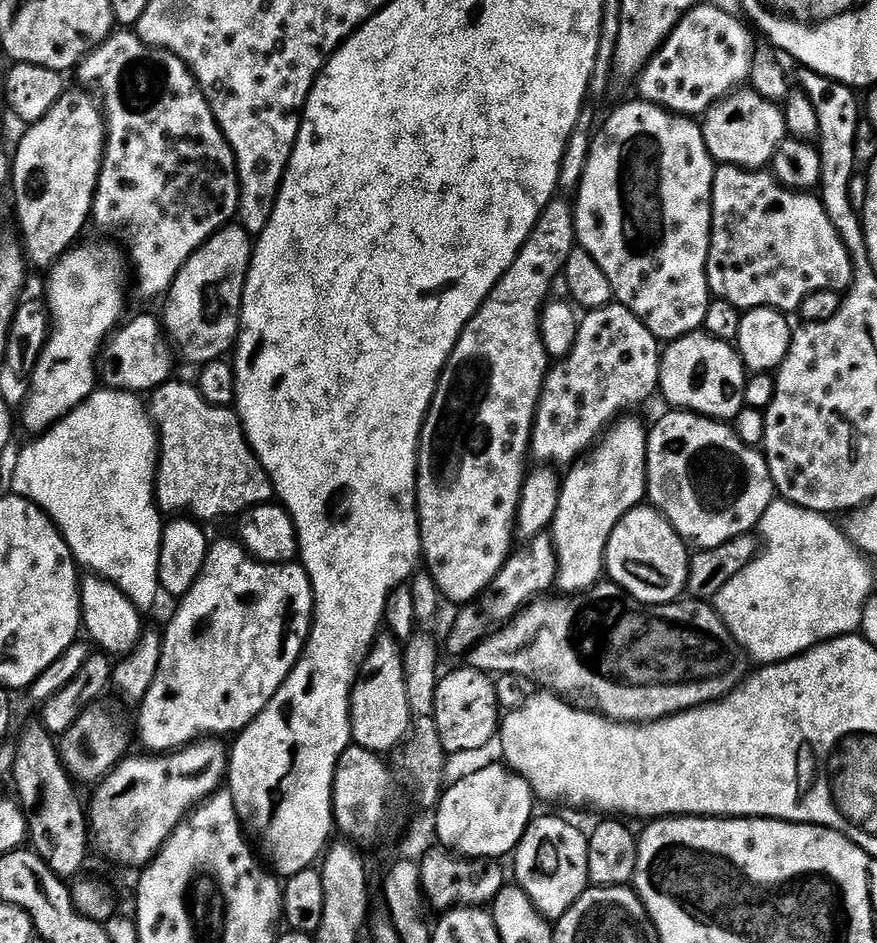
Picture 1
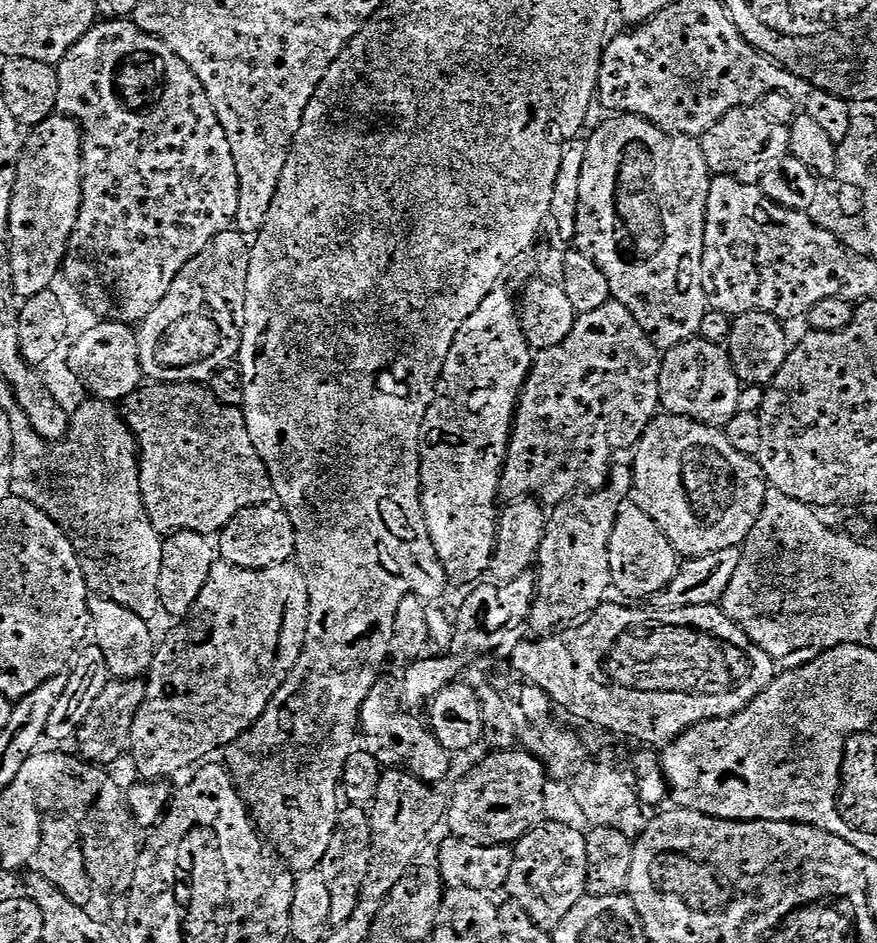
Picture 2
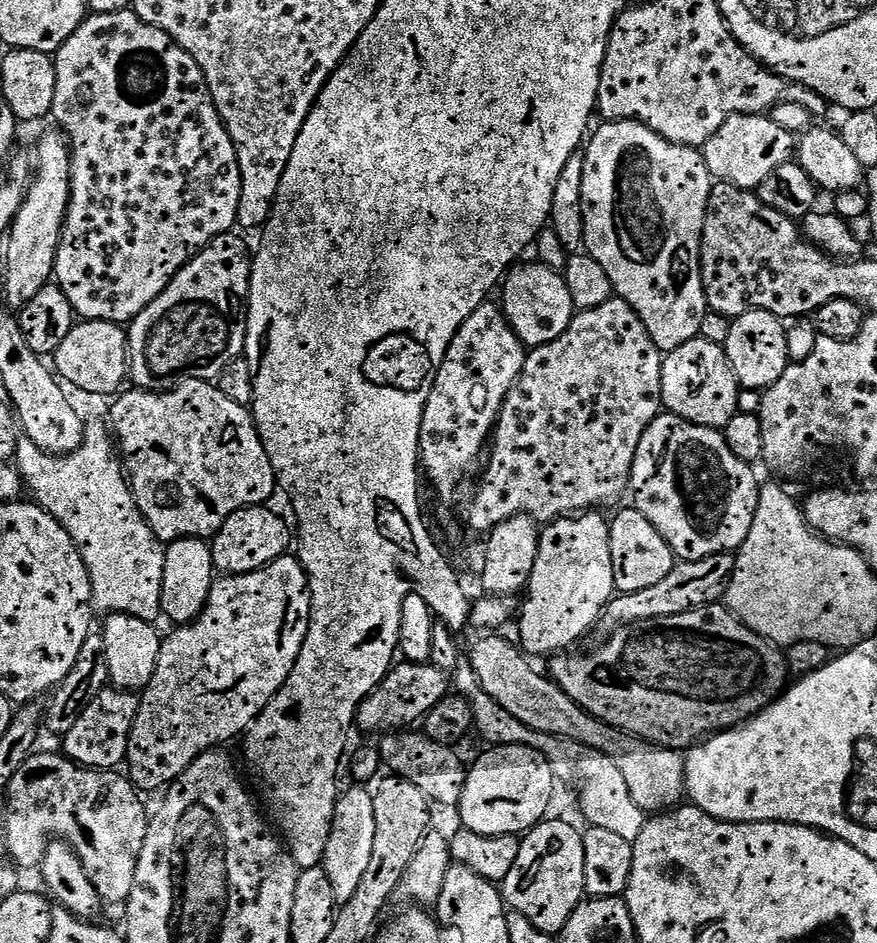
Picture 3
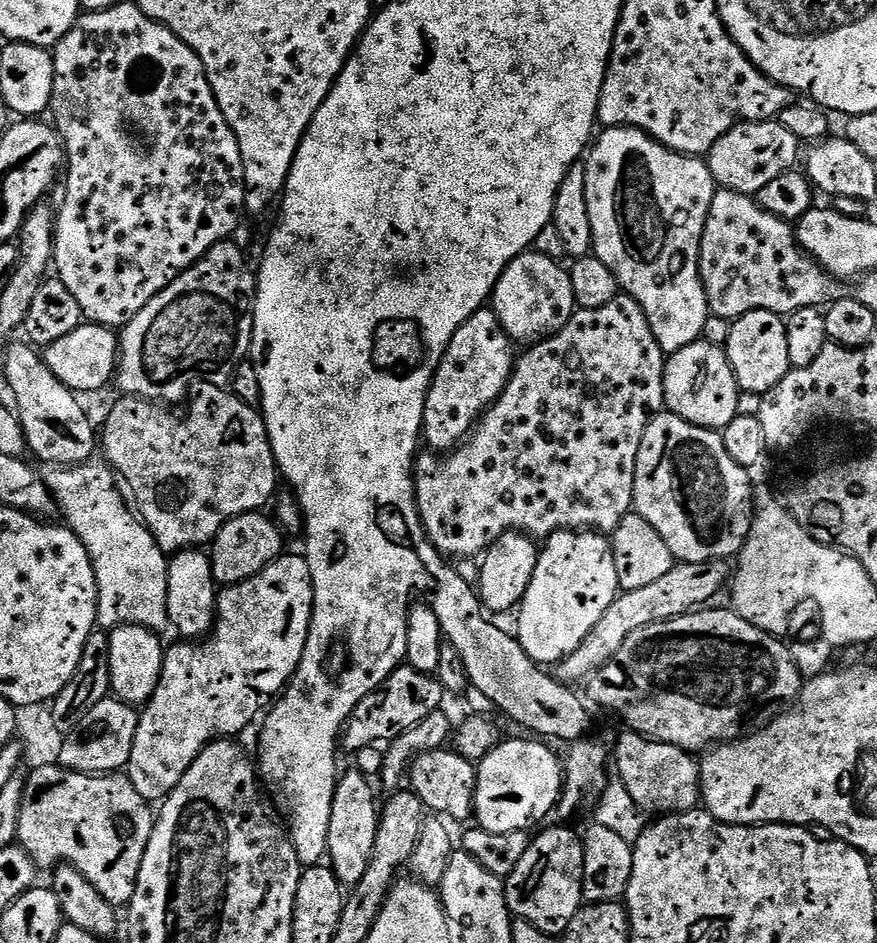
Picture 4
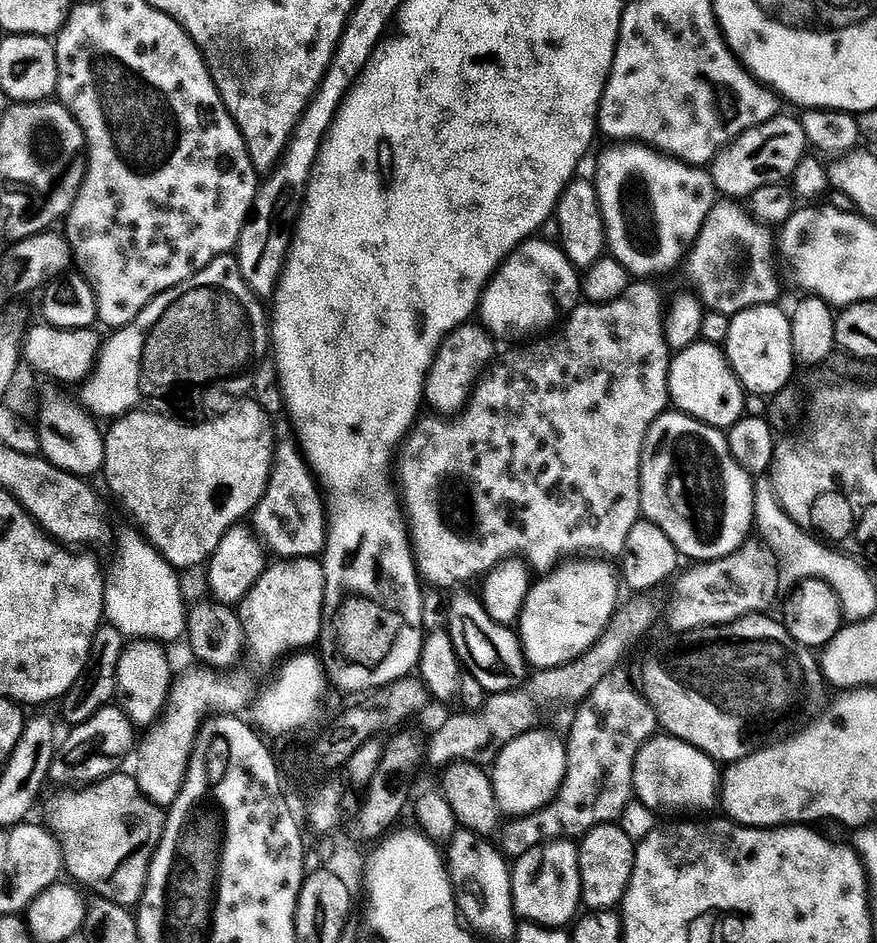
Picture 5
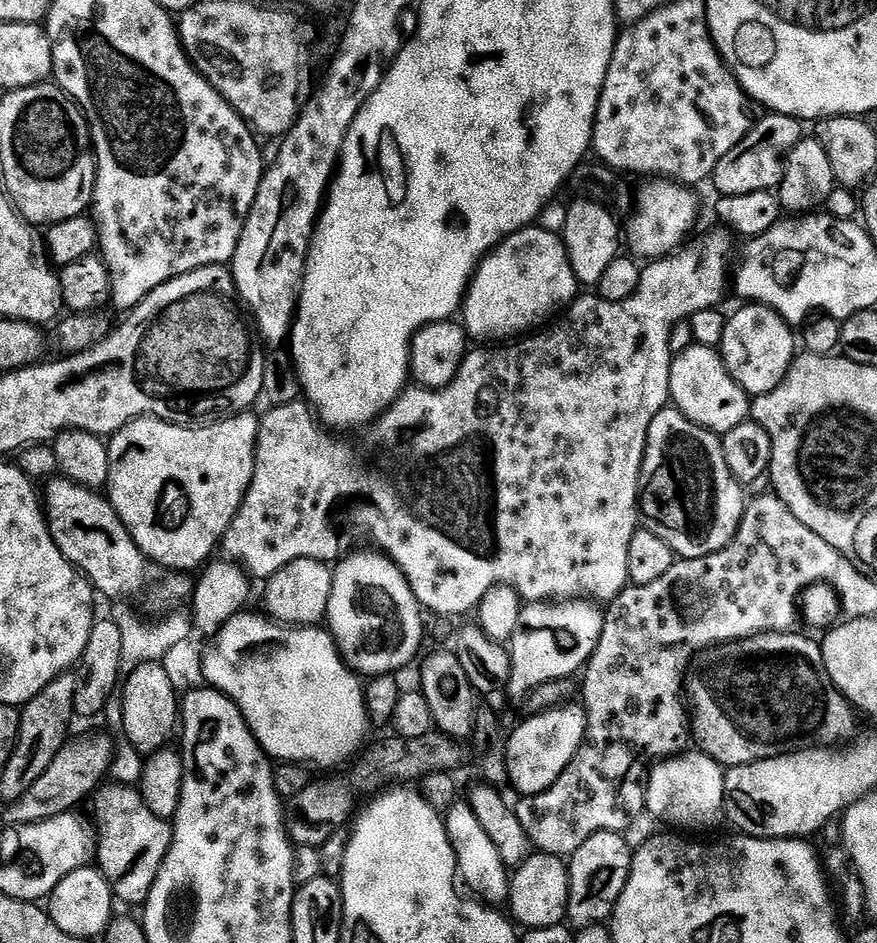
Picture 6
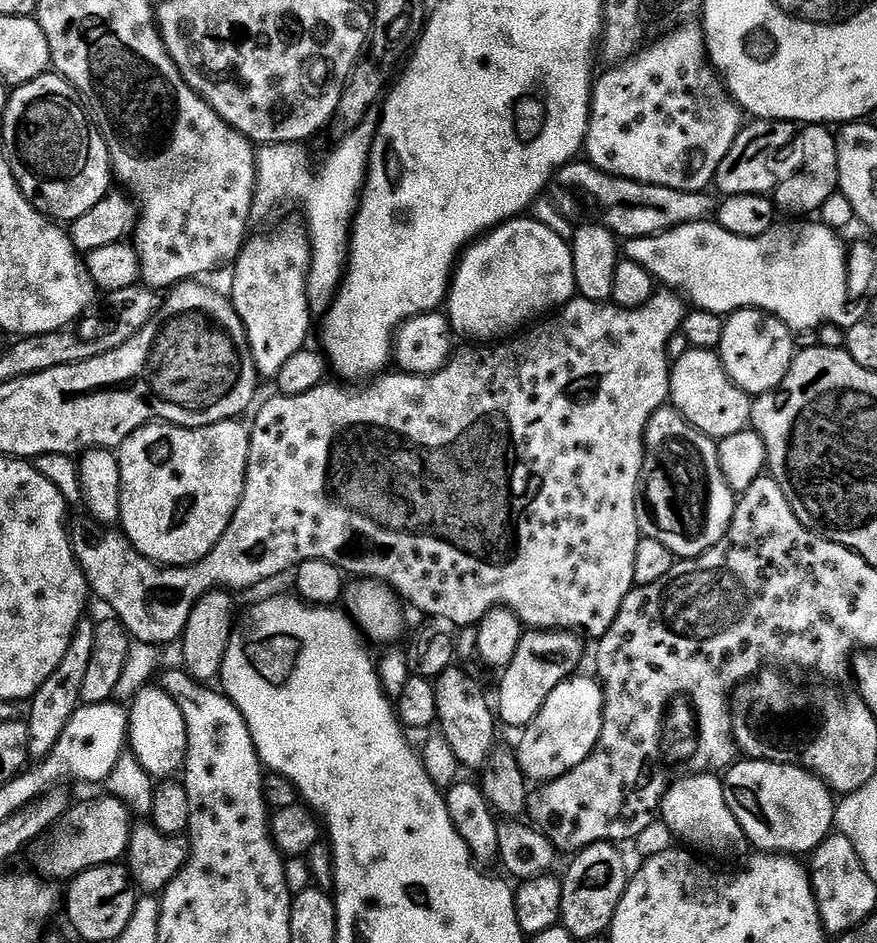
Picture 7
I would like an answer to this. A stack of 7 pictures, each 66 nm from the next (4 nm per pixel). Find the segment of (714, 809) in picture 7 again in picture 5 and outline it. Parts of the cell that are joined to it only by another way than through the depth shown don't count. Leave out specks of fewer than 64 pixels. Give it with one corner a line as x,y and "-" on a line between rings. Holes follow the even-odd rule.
667,734
657,735
641,747
634,766
634,796
653,814
708,812
717,807
722,776
717,761
686,742

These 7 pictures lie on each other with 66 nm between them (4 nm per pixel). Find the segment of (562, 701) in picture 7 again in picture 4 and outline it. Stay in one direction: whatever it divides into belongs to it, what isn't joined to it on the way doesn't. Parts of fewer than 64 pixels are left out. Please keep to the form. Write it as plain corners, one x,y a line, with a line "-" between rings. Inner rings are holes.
528,738
530,740
508,740
505,744
497,743
492,751
486,753
484,759
479,761
476,774
477,786
476,797
478,801
479,827
488,832
502,835
507,832
527,829
527,824
540,820
548,811
555,809
560,802
560,793
564,786
564,774
562,771
561,757
556,756
547,746
543,739

